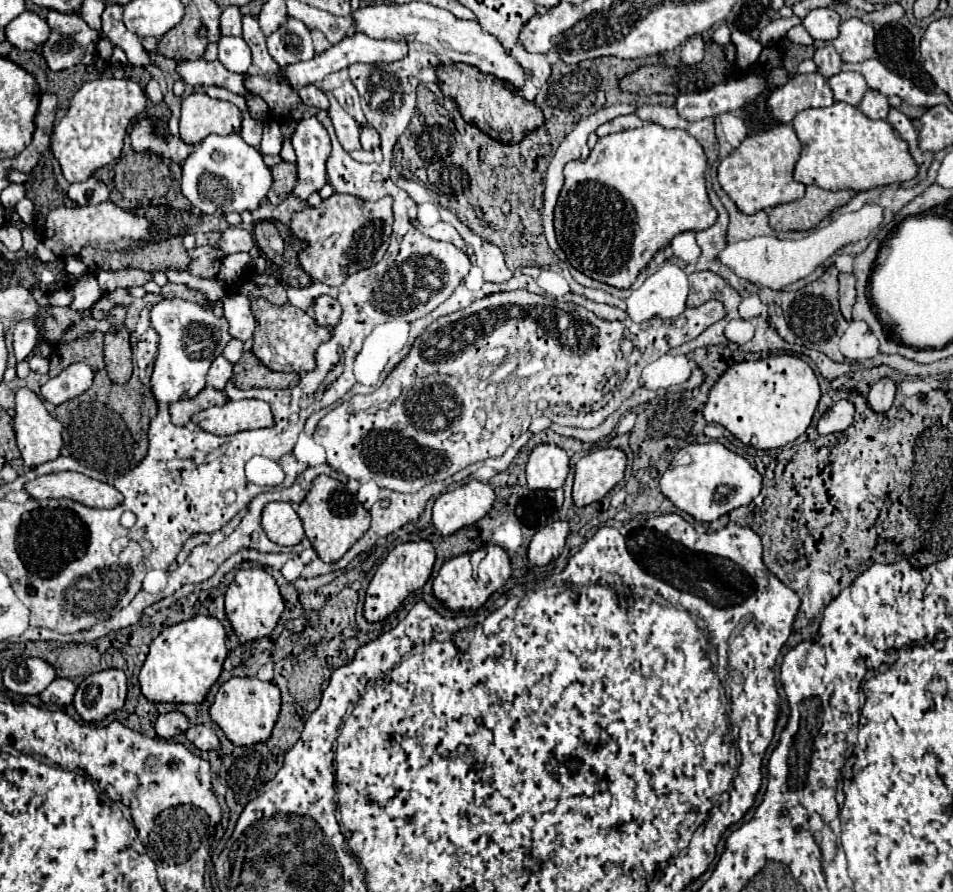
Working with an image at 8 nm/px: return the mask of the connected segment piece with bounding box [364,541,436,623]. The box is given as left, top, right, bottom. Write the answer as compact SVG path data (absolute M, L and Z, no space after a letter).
M408 541L408 543L400 543L396 549L392 549L368 585L366 601L364 601L366 621L376 623L376 621L386 619L390 613L394 613L398 609L398 605L410 593L424 587L426 581L430 579L430 573L434 567L434 557L436 557L436 553L434 553L434 547L430 541Z

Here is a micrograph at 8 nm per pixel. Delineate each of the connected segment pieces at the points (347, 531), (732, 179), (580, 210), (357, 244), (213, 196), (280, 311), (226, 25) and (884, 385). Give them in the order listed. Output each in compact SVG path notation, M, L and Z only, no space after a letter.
M326 475L314 479L310 493L298 507L298 515L302 519L308 541L324 563L336 563L370 527L370 513L360 505L356 495L350 493L346 483Z
M778 125L770 131L762 131L750 135L742 141L742 145L726 159L720 161L718 181L722 189L730 195L730 199L738 205L738 209L746 215L754 215L758 211L768 211L782 203L792 203L804 197L804 185L796 183L792 173L794 165L800 157L800 141L792 125Z
M646 123L640 129L598 139L586 161L570 161L564 167L566 183L554 209L556 237L570 265L596 281L628 289L650 259L668 247L678 233L712 227L718 213L706 193L706 163L702 145L684 129L664 129L656 123Z
M334 193L318 207L294 213L290 229L298 239L308 243L300 253L304 271L312 275L314 281L342 285L348 275L366 269L384 257L392 233L392 197L382 197L372 203L352 195Z
M238 133L220 137L210 135L196 145L182 167L182 193L202 213L242 213L254 211L266 199L272 185L270 167L264 163L262 153L248 145Z
M256 299L252 303L252 313L256 317L256 331L254 331L254 355L272 371L294 371L294 373L308 373L314 369L316 359L314 353L320 343L332 337L330 329L320 327L306 311L286 303L286 305L272 305L266 299Z
M230 5L222 9L222 19L220 19L220 31L222 36L242 35L242 13L238 7Z
M882 379L878 381L876 385L870 387L870 393L868 393L868 407L876 413L886 413L890 407L892 407L892 401L894 401L894 395L896 395L896 385L894 381L890 379Z

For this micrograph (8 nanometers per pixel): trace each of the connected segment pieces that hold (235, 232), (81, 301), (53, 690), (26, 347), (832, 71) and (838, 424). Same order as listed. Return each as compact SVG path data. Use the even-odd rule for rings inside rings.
M230 227L228 231L224 231L220 243L222 243L220 247L222 247L224 255L238 253L238 251L250 251L254 247L252 233L246 229L238 229L238 227Z
M84 275L84 277L80 277L80 289L74 287L72 309L76 309L76 311L90 309L100 297L102 297L102 291L100 291L96 279L92 275Z
M54 679L42 693L40 699L46 705L70 705L76 693L76 685L70 679Z
M32 319L20 321L16 325L16 329L14 329L14 355L16 355L18 363L28 359L28 355L32 353L34 345L36 345L36 339L38 339L38 329L32 323Z
M832 45L816 49L814 63L818 67L818 73L822 73L822 77L826 77L826 79L836 75L840 71L840 67L842 67L842 59L840 59L838 51Z
M838 401L820 417L818 433L830 435L830 433L846 431L852 423L852 417L854 417L854 405L850 401Z

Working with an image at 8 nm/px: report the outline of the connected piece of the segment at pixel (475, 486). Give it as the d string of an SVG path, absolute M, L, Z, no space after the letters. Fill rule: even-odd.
M470 481L454 491L446 491L434 501L432 523L438 533L452 535L486 517L494 499L494 489L488 483Z

